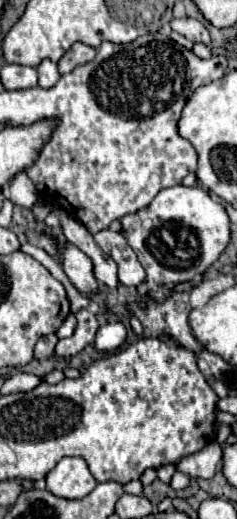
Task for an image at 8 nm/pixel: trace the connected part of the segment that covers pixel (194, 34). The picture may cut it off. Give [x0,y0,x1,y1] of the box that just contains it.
[170,18,210,46]

